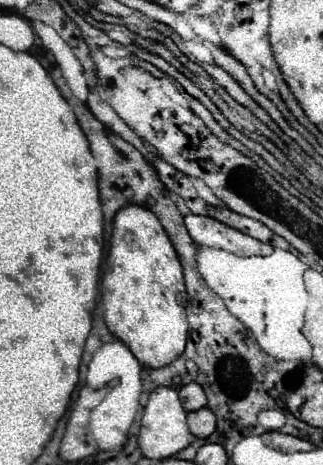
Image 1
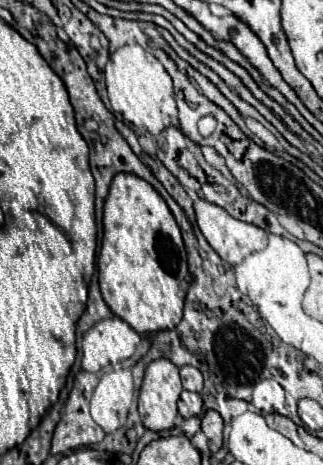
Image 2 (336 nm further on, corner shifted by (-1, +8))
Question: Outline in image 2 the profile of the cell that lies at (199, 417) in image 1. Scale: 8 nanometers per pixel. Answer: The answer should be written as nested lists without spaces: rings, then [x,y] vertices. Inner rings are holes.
[[[183,390],[181,396],[179,396],[179,414],[183,418],[191,418],[191,416],[199,416],[203,412],[203,400],[197,392],[189,392],[189,390]]]

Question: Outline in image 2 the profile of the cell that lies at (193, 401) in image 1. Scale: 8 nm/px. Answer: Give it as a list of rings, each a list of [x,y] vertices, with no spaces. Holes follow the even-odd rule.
[[[181,366],[181,380],[183,380],[185,390],[193,390],[193,392],[203,390],[203,376],[193,366]]]

